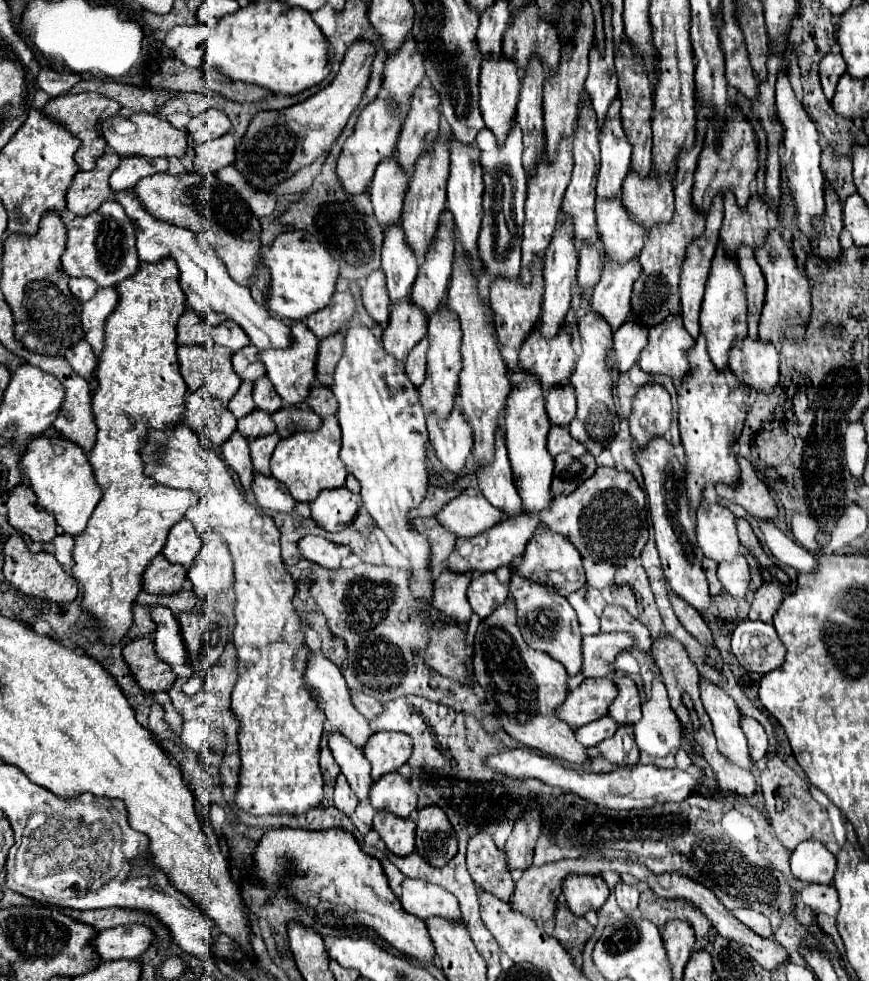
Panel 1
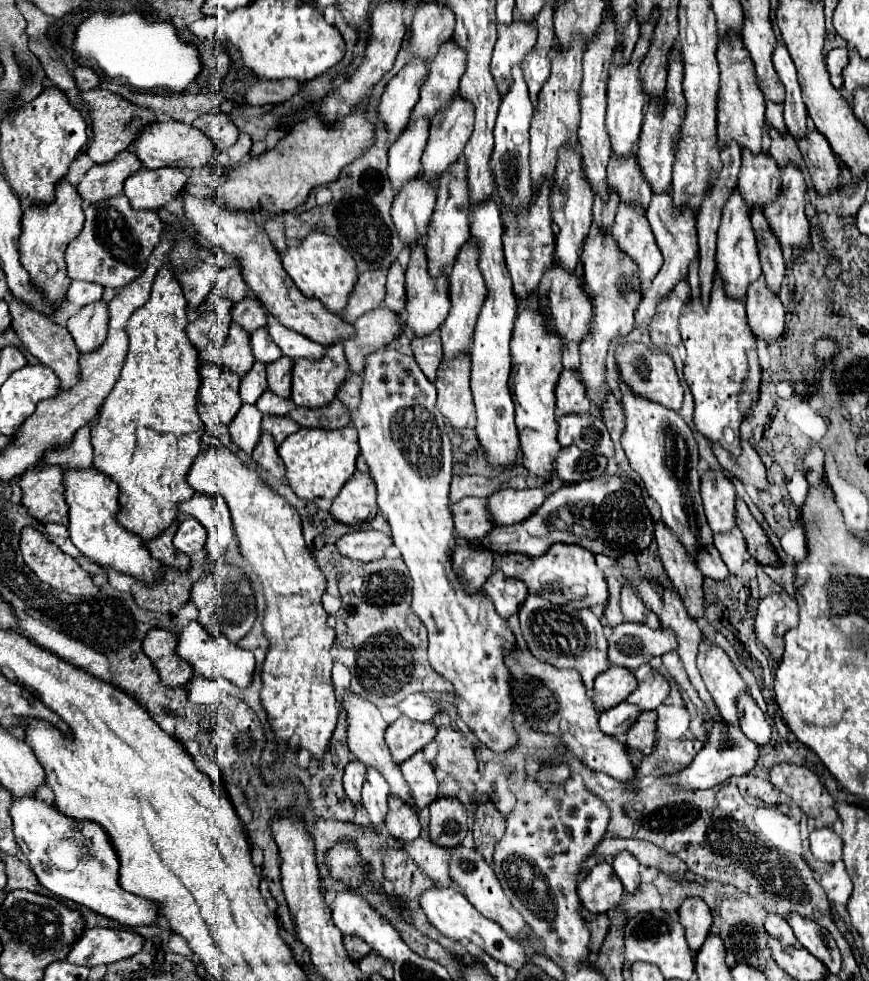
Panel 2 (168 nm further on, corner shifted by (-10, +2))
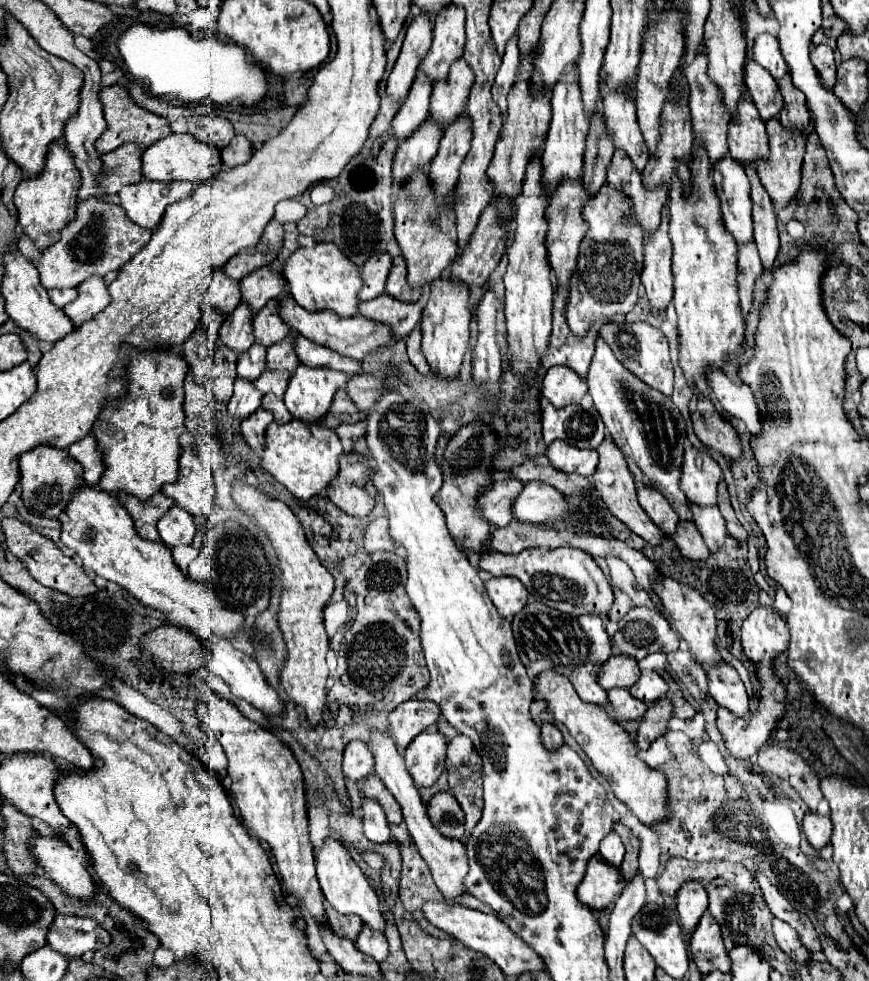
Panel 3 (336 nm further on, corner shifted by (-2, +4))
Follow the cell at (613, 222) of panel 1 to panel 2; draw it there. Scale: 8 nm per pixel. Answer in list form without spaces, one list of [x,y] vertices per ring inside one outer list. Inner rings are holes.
[[[610,158],[608,164],[608,190],[620,196],[620,202],[640,206],[642,212],[648,210],[648,202],[652,198],[652,190],[648,188],[648,182],[640,174],[636,158],[626,160],[614,160]]]

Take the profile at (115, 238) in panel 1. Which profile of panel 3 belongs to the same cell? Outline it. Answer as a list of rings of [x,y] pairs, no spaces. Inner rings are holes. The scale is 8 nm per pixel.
[[[90,198],[78,204],[76,220],[64,228],[56,244],[40,252],[34,264],[44,288],[76,288],[92,274],[104,276],[110,270],[120,270],[136,252],[140,252],[140,248],[144,248],[144,244],[148,244],[150,236],[148,230],[132,224],[120,206]]]

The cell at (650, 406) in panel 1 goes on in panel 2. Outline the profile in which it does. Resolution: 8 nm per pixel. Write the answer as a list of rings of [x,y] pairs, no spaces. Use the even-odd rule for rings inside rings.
[[[624,344],[624,346],[618,346],[616,356],[618,356],[622,380],[628,384],[628,388],[636,396],[648,398],[650,402],[656,402],[660,406],[668,406],[670,410],[676,410],[676,412],[682,408],[682,392],[684,390],[678,382],[674,362],[668,354],[652,352],[644,344]]]

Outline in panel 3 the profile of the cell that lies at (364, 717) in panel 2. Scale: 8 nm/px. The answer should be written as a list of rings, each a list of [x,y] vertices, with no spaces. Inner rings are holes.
[[[374,732],[372,734],[372,740],[368,742],[374,758],[376,758],[376,766],[374,766],[374,772],[380,776],[380,780],[384,782],[384,786],[390,790],[390,794],[398,800],[398,804],[402,806],[402,812],[404,812],[404,824],[418,848],[418,852],[422,854],[424,862],[430,866],[432,870],[432,876],[434,876],[434,882],[436,886],[440,888],[440,892],[444,894],[446,900],[454,900],[456,896],[464,894],[466,888],[462,884],[464,876],[468,874],[468,862],[466,862],[466,852],[464,852],[464,844],[460,840],[454,840],[454,838],[446,838],[446,836],[440,836],[440,832],[436,832],[436,828],[432,826],[428,814],[426,814],[426,804],[422,802],[420,798],[420,792],[418,788],[414,786],[414,780],[410,776],[410,772],[406,770],[406,764],[404,764],[404,756],[396,750],[396,744],[390,736],[386,734],[380,734],[380,732]]]

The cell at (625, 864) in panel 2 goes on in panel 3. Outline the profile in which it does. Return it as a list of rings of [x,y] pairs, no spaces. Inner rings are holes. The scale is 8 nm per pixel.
[[[610,832],[602,844],[600,844],[600,854],[604,856],[604,860],[612,866],[620,866],[622,860],[624,860],[624,844],[620,840],[620,836],[616,832]]]

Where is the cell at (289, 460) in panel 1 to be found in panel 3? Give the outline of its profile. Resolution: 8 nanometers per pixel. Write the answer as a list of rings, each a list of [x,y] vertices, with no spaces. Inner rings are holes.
[[[292,420],[284,426],[272,422],[266,428],[266,446],[262,450],[260,466],[268,470],[282,486],[288,488],[300,500],[308,500],[320,494],[328,482],[338,474],[338,456],[342,454],[342,444],[334,430],[318,424],[304,424]]]

